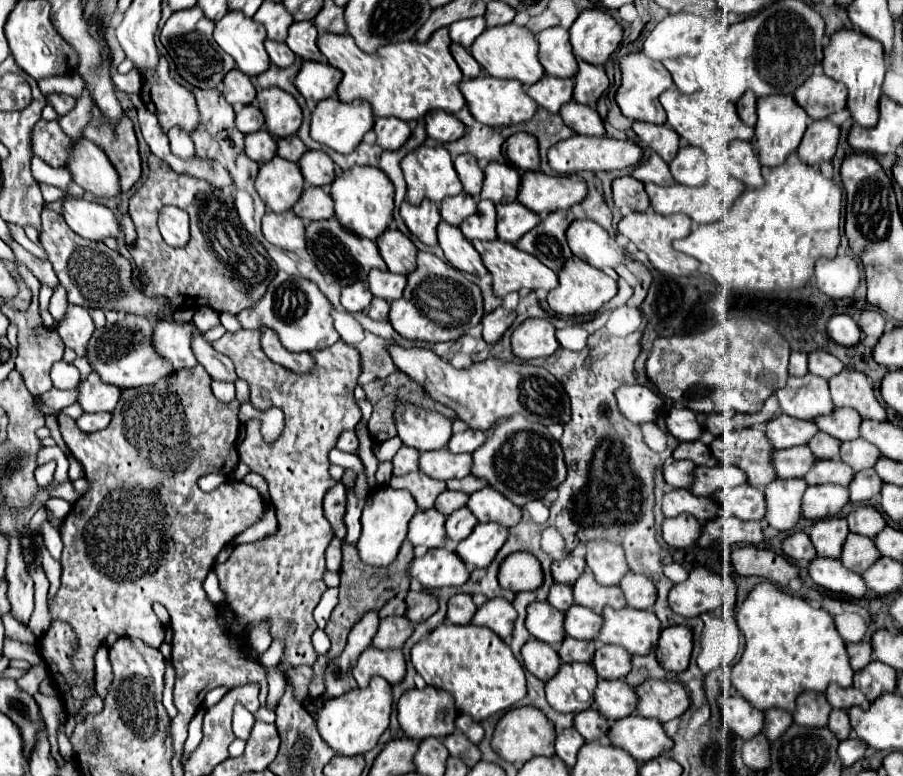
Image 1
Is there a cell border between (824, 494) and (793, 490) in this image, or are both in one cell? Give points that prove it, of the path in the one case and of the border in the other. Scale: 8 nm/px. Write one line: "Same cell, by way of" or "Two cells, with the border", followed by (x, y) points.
Two cells, with the border (802, 517), (801, 503), (803, 495), (805, 494), (805, 491), (807, 490), (808, 486)

